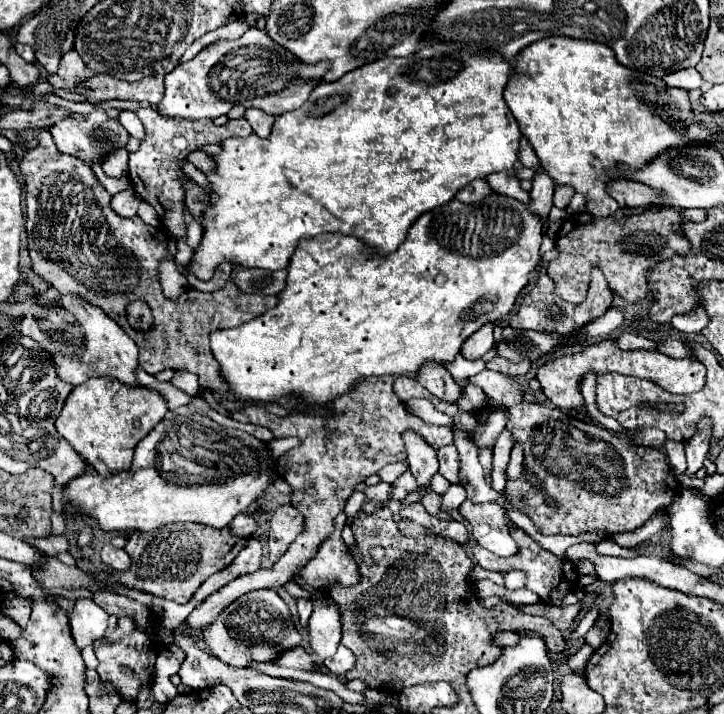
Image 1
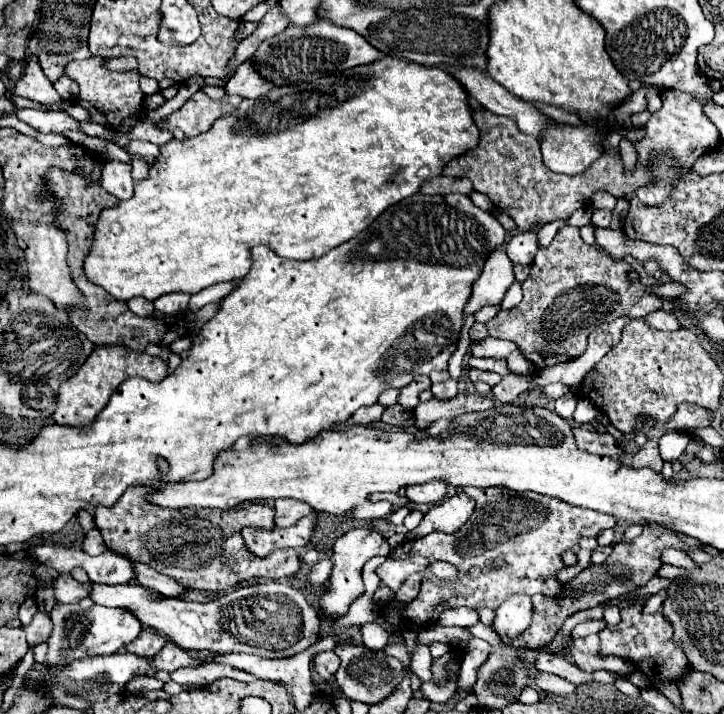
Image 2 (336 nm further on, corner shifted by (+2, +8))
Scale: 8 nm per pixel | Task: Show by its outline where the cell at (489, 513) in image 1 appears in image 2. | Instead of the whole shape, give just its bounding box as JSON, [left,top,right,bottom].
[408,494,474,538]

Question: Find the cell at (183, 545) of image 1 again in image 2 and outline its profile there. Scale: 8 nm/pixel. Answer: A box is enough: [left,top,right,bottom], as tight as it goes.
[94,486,300,590]

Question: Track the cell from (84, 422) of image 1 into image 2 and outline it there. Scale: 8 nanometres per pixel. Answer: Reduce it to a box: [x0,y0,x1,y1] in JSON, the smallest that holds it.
[52,346,168,428]

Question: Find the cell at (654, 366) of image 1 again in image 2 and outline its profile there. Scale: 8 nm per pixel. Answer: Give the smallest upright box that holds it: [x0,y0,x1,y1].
[472,338,520,358]

